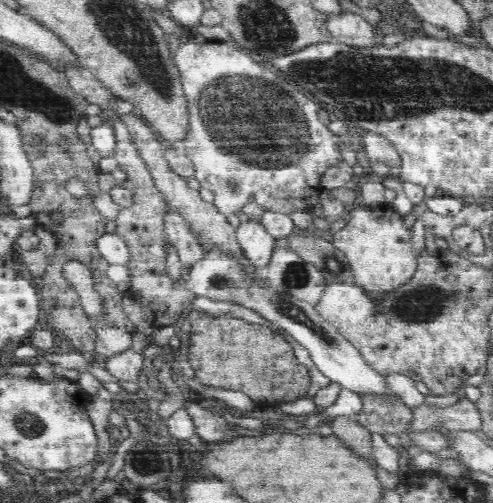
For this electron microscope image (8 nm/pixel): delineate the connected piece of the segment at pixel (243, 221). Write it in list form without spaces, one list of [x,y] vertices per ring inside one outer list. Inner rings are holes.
[[[241,213],[240,224],[236,228],[236,239],[243,249],[243,254],[258,271],[264,271],[269,264],[273,250],[278,245],[261,222]]]

